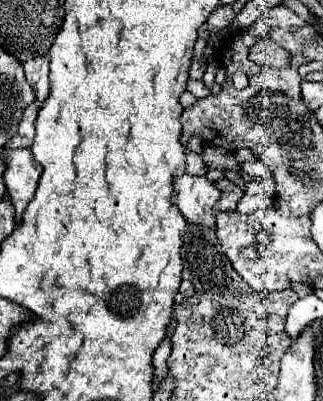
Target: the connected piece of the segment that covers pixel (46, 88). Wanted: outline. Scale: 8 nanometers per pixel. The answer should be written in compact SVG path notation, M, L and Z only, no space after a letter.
M38 55L38 57L32 57L24 63L24 71L26 71L26 77L28 81L32 81L34 89L36 89L36 101L44 103L44 99L48 97L50 93L50 57L48 55Z

